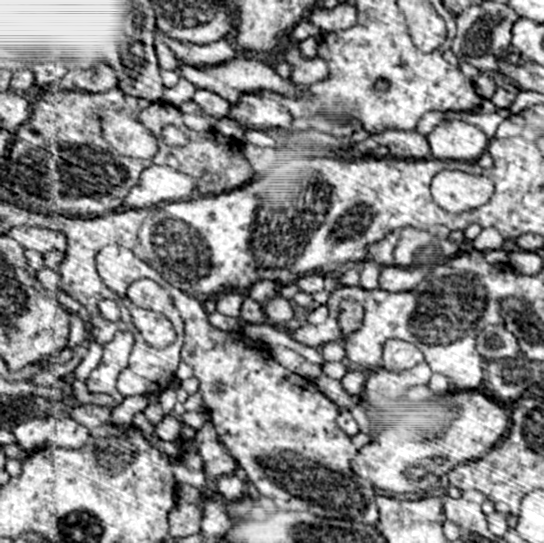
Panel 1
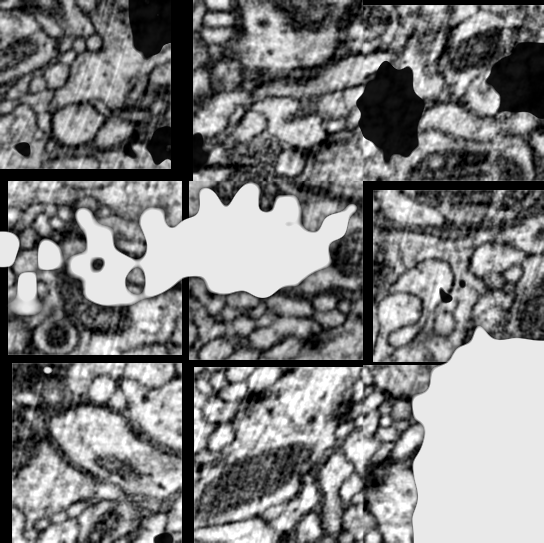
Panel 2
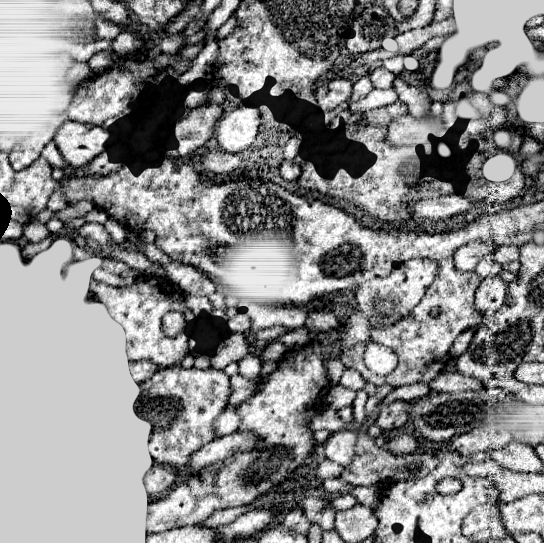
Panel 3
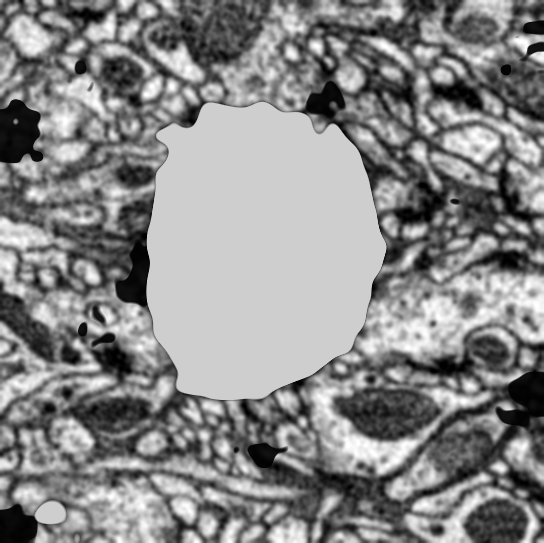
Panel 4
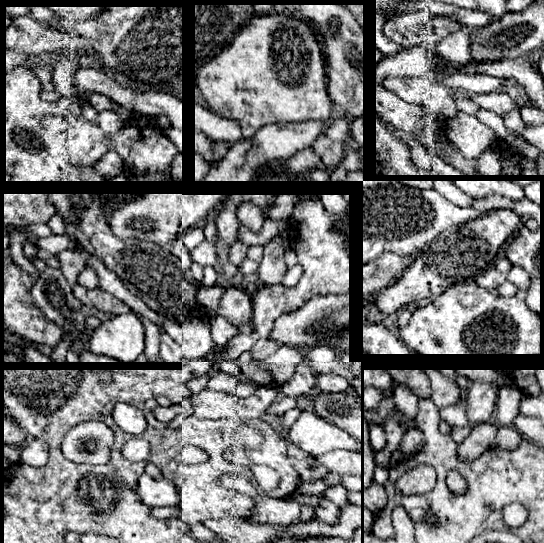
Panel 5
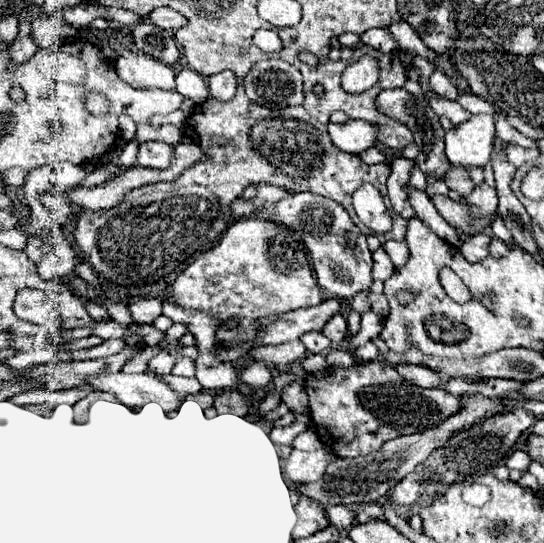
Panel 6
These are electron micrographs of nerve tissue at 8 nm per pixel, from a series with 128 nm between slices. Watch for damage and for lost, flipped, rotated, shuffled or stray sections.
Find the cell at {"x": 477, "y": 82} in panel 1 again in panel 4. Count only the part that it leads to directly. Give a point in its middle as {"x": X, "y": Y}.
{"x": 491, "y": 102}

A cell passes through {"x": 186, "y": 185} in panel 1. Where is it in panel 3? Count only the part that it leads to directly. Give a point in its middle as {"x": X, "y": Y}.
{"x": 444, "y": 208}

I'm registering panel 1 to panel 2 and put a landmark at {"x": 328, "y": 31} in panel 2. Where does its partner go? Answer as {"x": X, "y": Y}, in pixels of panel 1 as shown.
{"x": 224, "y": 27}

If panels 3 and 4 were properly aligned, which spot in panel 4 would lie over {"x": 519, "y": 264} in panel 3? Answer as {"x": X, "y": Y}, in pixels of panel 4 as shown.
{"x": 22, "y": 268}

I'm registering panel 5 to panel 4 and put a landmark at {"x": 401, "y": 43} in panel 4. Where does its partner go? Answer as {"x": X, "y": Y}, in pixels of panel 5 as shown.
{"x": 54, "y": 234}

